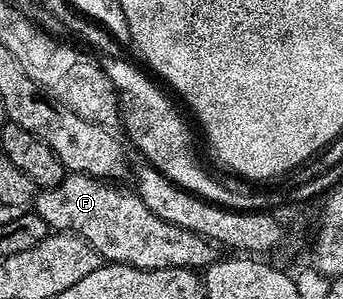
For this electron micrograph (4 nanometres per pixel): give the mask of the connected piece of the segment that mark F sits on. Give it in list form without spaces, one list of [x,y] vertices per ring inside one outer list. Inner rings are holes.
[[[69,173],[65,180],[58,183],[55,187],[50,189],[40,190],[36,194],[35,211],[39,214],[46,223],[49,224],[50,230],[53,231],[65,231],[69,230],[77,234],[78,237],[82,237],[85,241],[91,243],[95,247],[98,253],[106,262],[115,265],[134,265],[137,269],[192,269],[194,271],[200,270],[202,267],[208,267],[218,260],[219,253],[216,253],[215,245],[208,238],[197,234],[193,230],[185,230],[183,227],[177,226],[175,223],[165,222],[163,219],[159,219],[157,215],[153,215],[151,211],[147,209],[141,202],[141,198],[137,196],[136,192],[130,191],[129,193],[125,189],[120,189],[120,184],[110,183],[108,180],[100,177],[89,177],[85,173]]]

